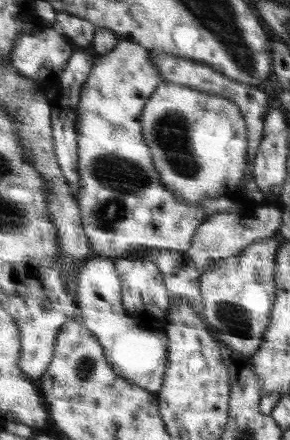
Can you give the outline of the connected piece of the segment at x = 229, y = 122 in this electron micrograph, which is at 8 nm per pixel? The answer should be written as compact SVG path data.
M163 82L147 101L147 114L143 114L143 132L147 134L147 146L155 150L155 166L158 173L163 174L163 182L167 182L167 190L179 195L187 203L201 203L234 192L246 177L249 128L238 103L224 95Z

